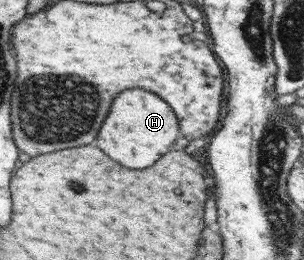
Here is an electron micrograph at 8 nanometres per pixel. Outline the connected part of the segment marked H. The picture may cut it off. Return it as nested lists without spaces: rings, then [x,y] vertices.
[[[127,89],[113,101],[109,119],[101,126],[95,145],[103,151],[109,151],[113,159],[129,169],[145,169],[159,162],[163,155],[169,153],[171,145],[179,137],[179,118],[167,100],[143,89]]]

